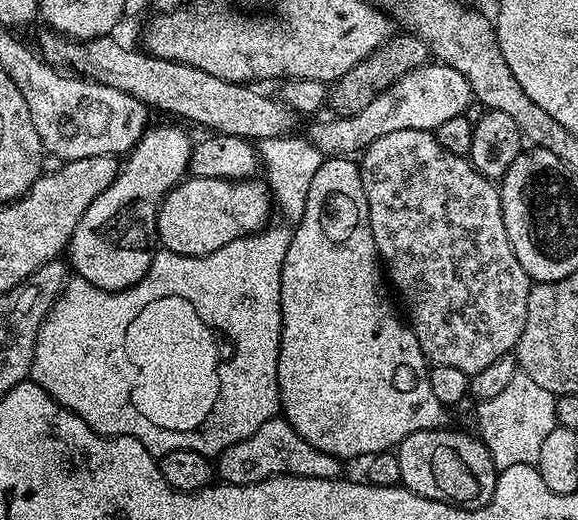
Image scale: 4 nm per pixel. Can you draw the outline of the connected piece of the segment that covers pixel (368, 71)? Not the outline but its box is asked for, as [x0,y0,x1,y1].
[329,35,429,117]

